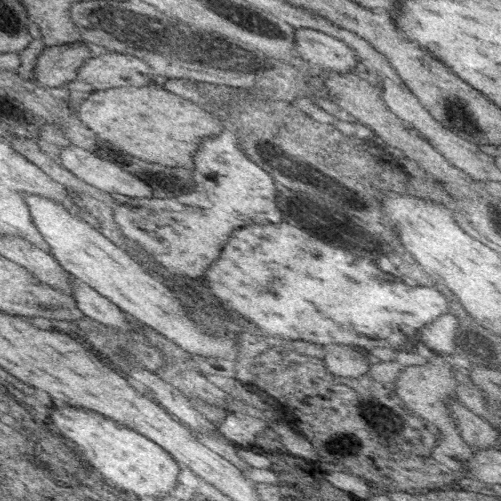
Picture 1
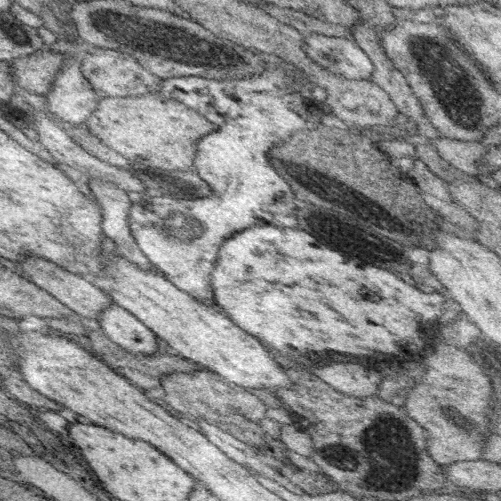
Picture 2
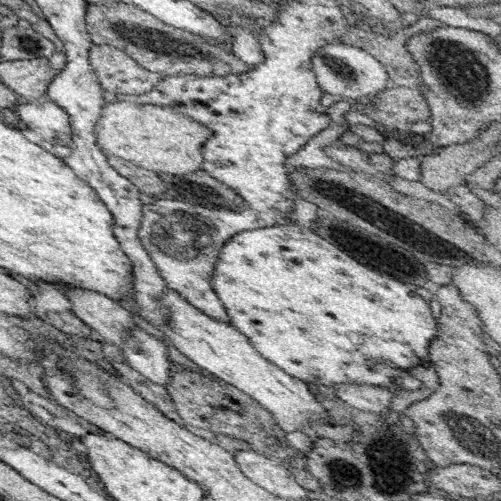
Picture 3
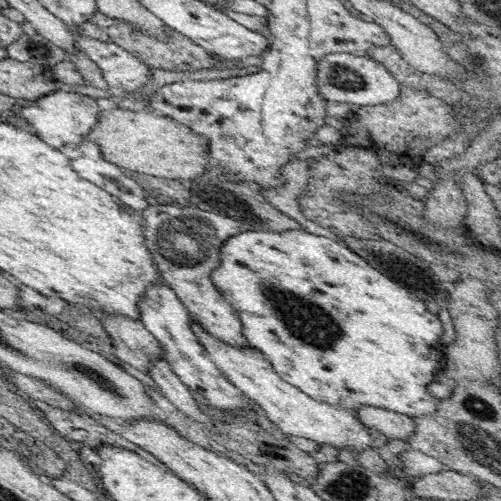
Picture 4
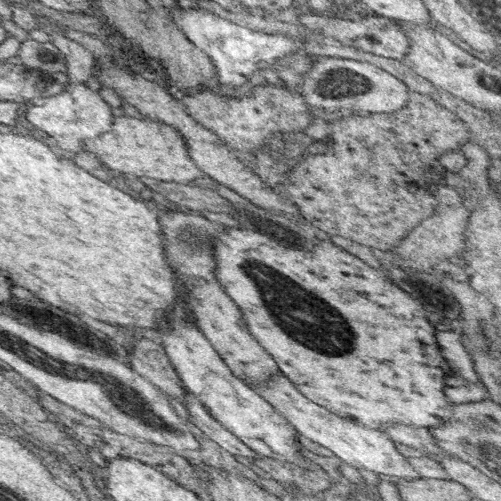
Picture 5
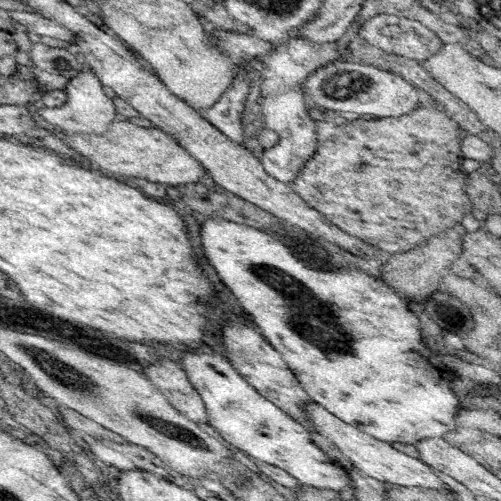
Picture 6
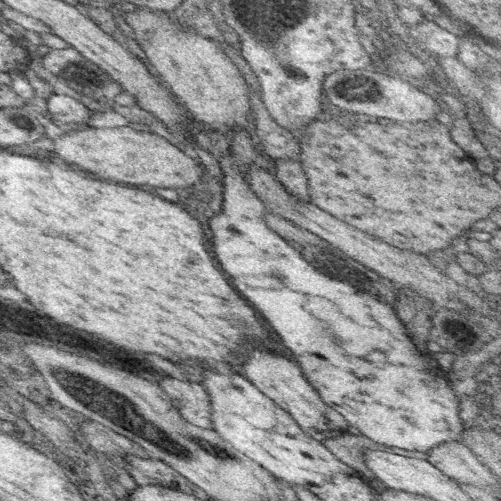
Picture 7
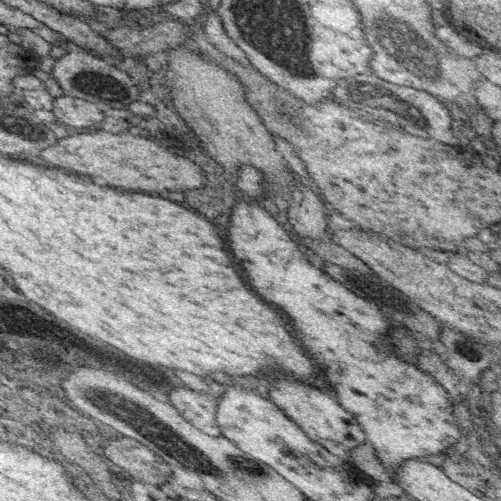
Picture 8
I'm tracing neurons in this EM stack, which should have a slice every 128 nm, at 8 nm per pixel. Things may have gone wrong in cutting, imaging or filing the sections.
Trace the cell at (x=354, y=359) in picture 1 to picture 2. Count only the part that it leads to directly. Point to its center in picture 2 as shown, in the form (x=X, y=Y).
(x=354, y=381)

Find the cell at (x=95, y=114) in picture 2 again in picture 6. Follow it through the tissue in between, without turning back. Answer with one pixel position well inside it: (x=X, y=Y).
(x=147, y=154)

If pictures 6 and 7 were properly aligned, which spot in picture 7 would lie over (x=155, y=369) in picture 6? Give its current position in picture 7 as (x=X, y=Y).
(x=155, y=369)

